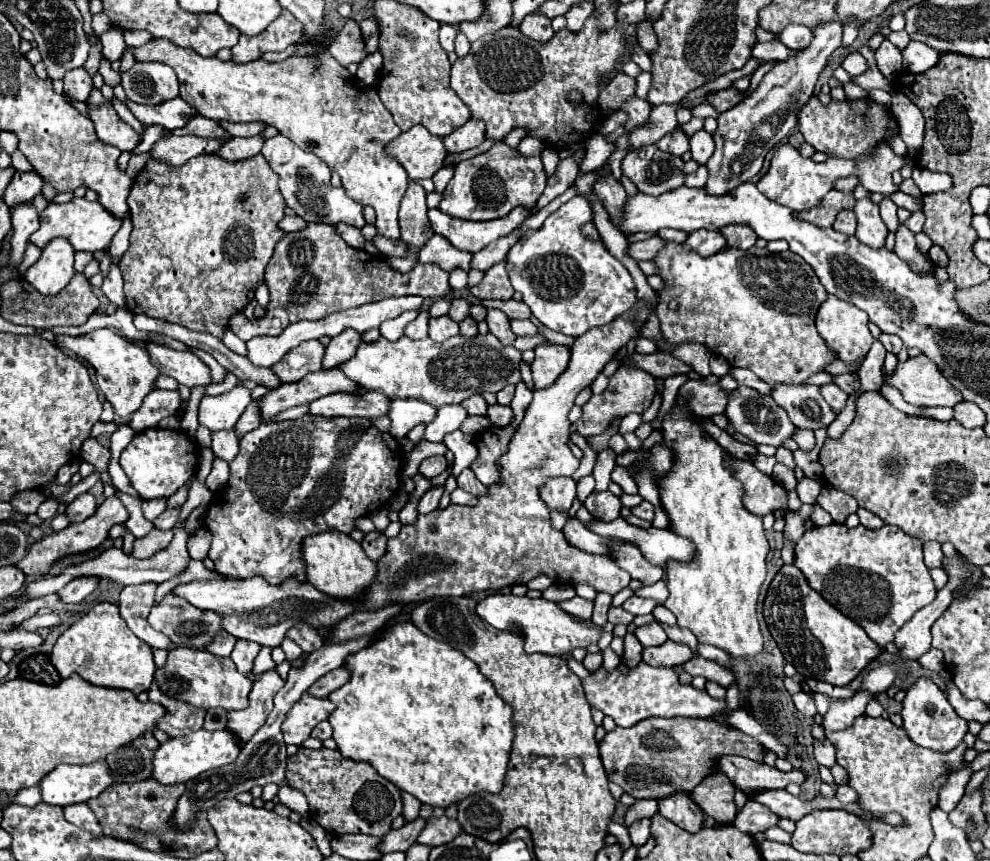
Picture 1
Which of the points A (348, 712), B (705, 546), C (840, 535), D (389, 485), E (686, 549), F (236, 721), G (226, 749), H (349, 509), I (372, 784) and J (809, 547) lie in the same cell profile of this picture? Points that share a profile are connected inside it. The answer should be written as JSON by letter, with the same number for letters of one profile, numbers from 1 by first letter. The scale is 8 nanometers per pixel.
{"A":1,"B":2,"C":3,"D":4,"E":5,"F":6,"G":7,"H":4,"I":8,"J":3}

